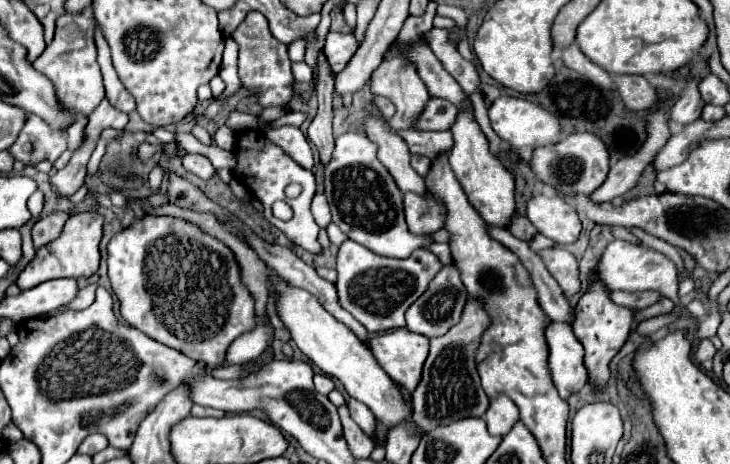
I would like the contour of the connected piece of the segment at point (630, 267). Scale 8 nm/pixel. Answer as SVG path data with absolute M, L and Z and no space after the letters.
M624 240L610 242L596 264L596 276L608 290L624 290L624 292L646 292L654 290L662 296L672 298L678 304L678 272L670 258L648 248L648 246L632 246Z

